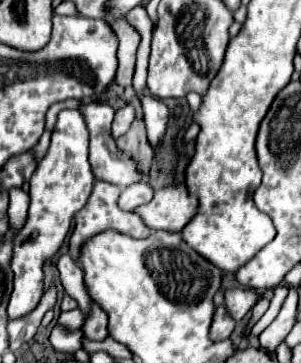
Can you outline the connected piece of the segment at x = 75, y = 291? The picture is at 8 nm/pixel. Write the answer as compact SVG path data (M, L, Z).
M61 255L57 259L57 271L59 271L59 279L63 289L77 299L79 307L85 311L85 315L89 315L89 295L85 295L85 287L83 287L83 271L77 263L73 263L73 259L69 259L69 255Z

